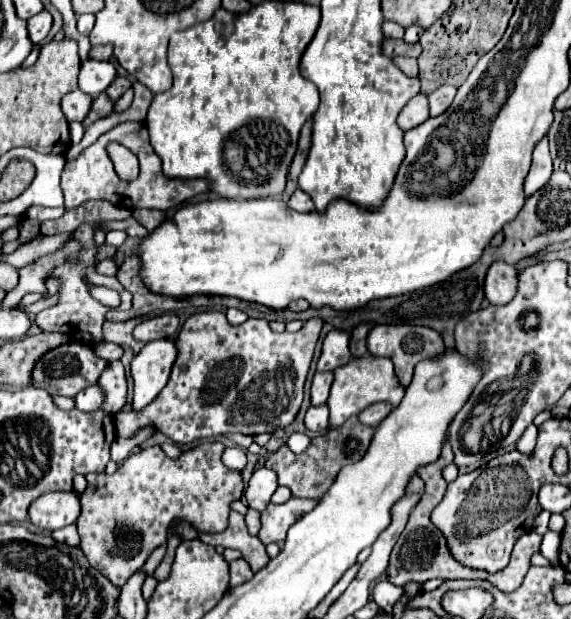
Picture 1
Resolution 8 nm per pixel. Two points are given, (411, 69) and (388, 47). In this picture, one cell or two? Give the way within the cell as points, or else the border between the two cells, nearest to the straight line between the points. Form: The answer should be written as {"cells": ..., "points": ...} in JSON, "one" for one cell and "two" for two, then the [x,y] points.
{"cells":"two","points":[[392,57],[406,56],[418,59]]}

